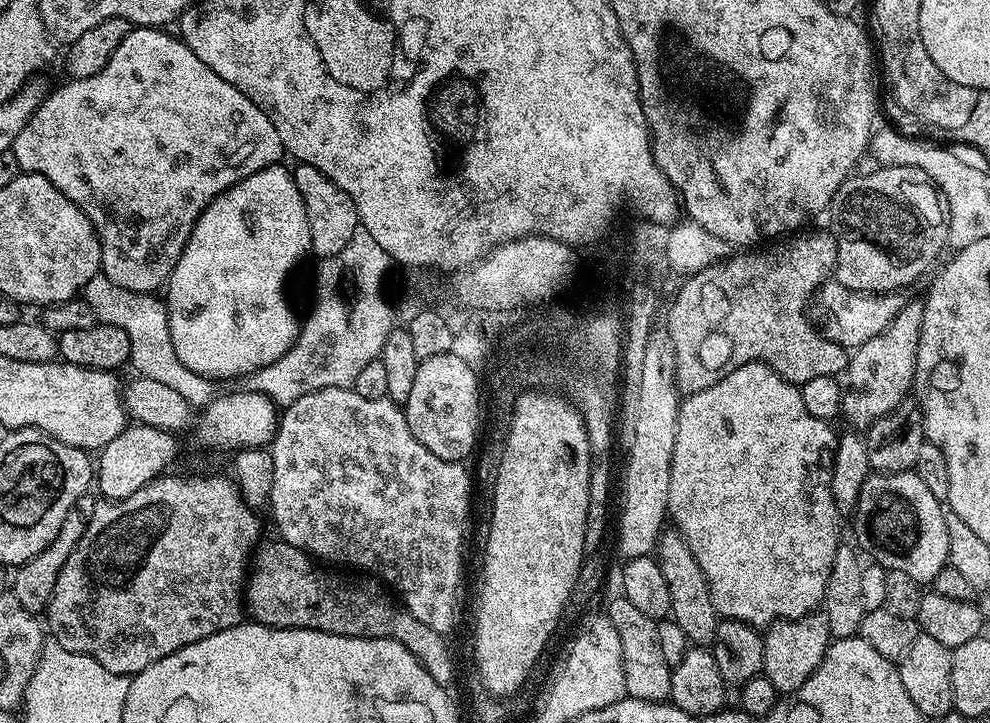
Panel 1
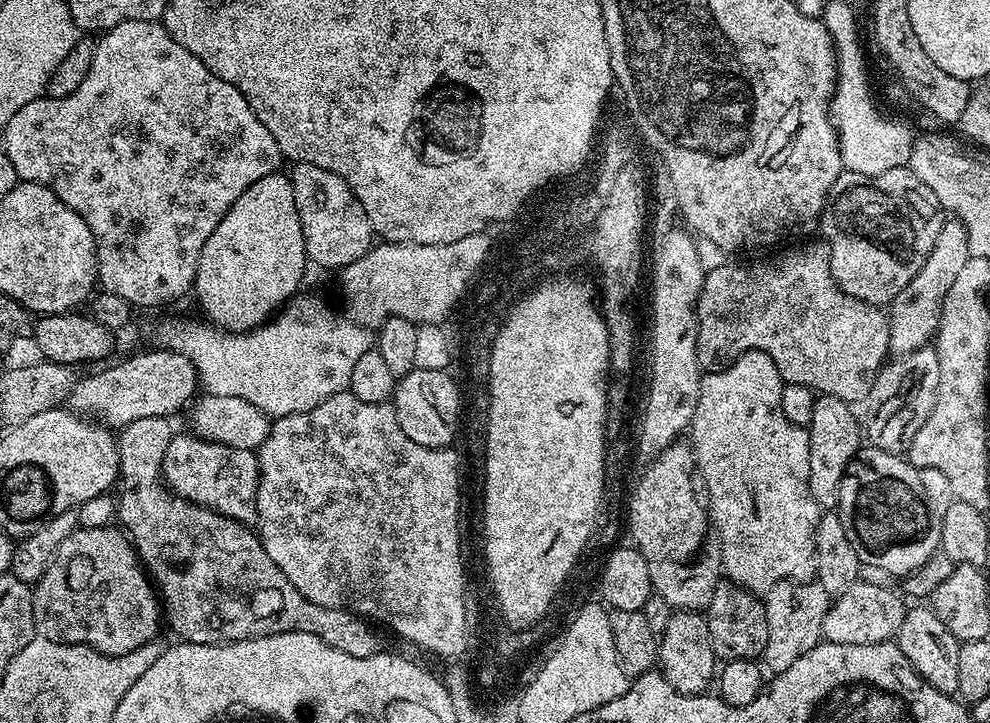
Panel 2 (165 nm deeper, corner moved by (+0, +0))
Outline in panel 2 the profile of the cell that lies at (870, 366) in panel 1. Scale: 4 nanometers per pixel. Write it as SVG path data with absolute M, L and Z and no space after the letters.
M955 218L945 219L940 227L938 240L934 242L934 250L922 262L922 270L914 274L910 286L898 294L890 305L888 325L890 326L889 353L893 357L903 358L917 352L919 348L927 348L933 343L936 332L940 328L940 315L944 309L944 299L954 282L958 278L962 266L968 261L968 243L966 242L966 230Z

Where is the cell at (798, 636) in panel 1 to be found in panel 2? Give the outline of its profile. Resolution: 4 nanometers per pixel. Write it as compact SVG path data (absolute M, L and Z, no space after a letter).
M815 579L783 580L763 597L766 610L766 650L762 664L769 673L775 674L794 666L802 654L814 650L824 640L824 619L828 613L828 591Z

